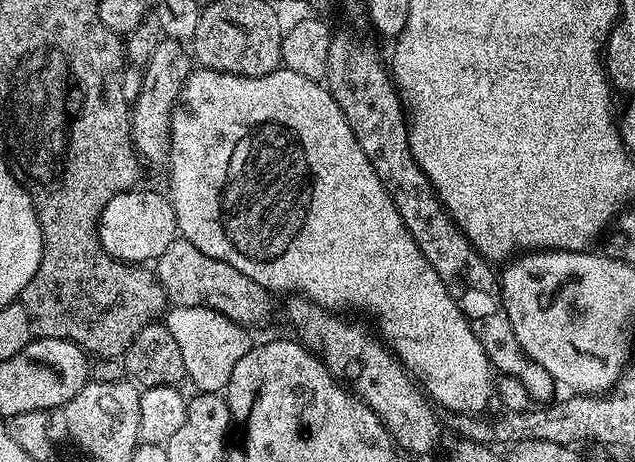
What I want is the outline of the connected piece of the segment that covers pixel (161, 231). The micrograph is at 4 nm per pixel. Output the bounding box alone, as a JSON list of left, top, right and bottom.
[98,190,179,265]

